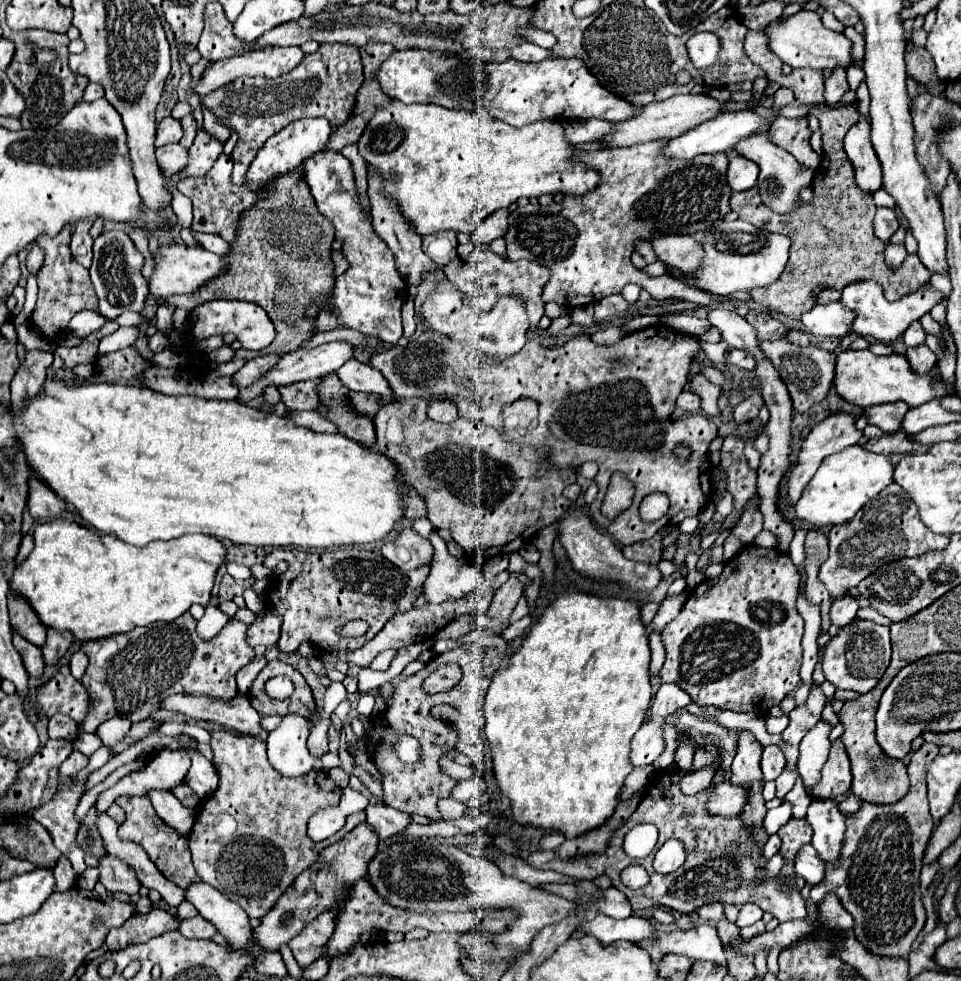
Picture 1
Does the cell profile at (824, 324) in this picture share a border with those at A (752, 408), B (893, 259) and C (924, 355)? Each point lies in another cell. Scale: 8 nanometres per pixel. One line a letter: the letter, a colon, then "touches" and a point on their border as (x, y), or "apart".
A: apart
B: apart
C: apart

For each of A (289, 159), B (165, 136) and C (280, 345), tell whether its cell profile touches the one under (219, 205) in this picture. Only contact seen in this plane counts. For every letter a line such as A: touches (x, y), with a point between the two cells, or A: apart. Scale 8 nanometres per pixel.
A: touches (261, 182)
B: apart
C: touches (250, 208)

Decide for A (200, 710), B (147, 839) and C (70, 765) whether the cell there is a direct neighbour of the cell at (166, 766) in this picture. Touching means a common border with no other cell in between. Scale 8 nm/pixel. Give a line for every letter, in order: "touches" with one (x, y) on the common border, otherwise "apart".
A: apart
B: touches (123, 795)
C: apart

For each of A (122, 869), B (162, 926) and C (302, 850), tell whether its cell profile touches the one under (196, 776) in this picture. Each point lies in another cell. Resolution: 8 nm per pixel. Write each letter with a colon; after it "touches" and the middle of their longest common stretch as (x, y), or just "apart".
A: apart
B: apart
C: touches (217, 781)

